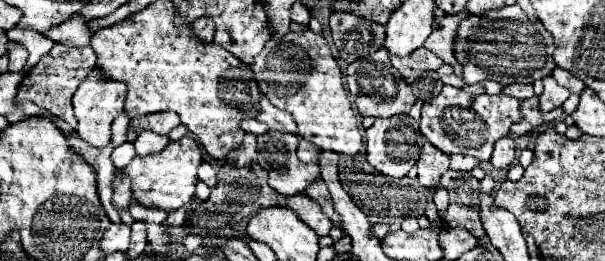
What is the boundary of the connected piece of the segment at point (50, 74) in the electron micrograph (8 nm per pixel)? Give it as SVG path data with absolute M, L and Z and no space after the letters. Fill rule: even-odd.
M55 44L51 48L51 52L47 56L43 56L39 60L39 64L35 64L21 80L19 90L17 90L17 102L29 100L29 102L37 104L39 108L69 122L75 128L75 114L71 108L71 96L75 94L75 88L81 84L81 80L85 80L85 76L95 68L96 60L95 50L91 46L69 48L65 44Z

